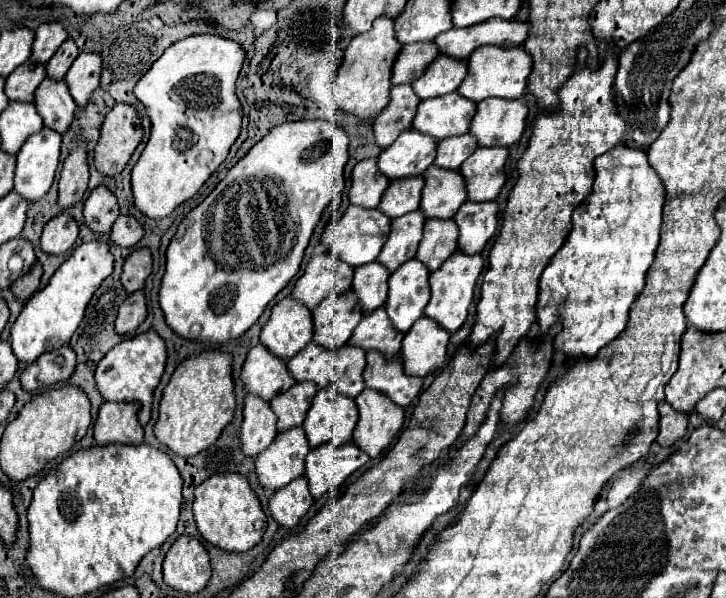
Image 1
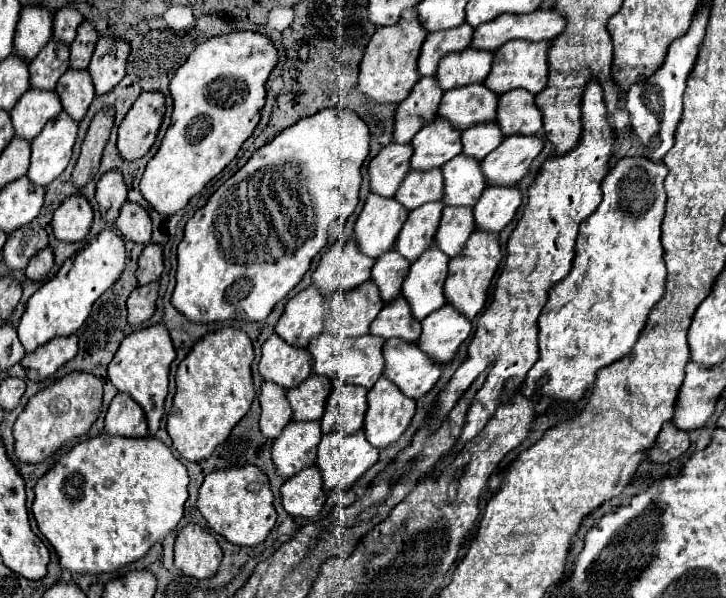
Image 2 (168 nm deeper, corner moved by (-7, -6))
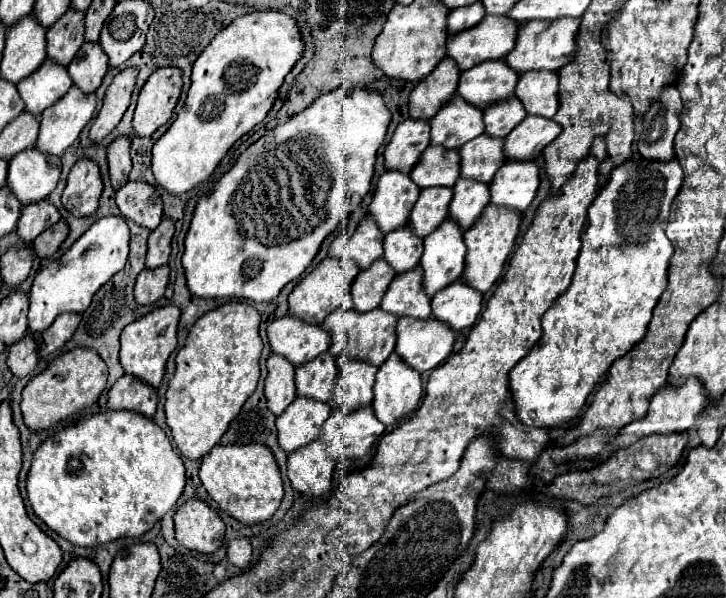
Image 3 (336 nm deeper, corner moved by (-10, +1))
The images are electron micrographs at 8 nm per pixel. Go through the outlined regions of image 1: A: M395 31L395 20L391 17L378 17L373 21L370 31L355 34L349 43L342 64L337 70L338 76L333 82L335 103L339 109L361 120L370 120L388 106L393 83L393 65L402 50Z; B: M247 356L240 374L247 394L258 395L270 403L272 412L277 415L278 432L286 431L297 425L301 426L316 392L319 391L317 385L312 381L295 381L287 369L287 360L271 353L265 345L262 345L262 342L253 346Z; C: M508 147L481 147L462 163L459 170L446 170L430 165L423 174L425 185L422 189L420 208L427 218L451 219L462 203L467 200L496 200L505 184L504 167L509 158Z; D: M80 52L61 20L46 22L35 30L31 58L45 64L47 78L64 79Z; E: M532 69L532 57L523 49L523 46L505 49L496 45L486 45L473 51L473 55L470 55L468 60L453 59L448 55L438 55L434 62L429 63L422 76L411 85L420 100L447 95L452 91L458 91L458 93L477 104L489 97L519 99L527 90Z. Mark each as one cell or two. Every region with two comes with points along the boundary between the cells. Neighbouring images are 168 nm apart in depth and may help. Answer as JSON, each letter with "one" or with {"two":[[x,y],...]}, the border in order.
{"A":"one","B":{"two":[[296,381],[292,386],[278,393],[269,402]]},"C":{"two":[[459,170],[465,181],[467,199]]},"D":{"two":[[68,36],[56,50],[44,63]]},"E":{"two":[[467,60],[467,73],[457,87],[457,90]]}}

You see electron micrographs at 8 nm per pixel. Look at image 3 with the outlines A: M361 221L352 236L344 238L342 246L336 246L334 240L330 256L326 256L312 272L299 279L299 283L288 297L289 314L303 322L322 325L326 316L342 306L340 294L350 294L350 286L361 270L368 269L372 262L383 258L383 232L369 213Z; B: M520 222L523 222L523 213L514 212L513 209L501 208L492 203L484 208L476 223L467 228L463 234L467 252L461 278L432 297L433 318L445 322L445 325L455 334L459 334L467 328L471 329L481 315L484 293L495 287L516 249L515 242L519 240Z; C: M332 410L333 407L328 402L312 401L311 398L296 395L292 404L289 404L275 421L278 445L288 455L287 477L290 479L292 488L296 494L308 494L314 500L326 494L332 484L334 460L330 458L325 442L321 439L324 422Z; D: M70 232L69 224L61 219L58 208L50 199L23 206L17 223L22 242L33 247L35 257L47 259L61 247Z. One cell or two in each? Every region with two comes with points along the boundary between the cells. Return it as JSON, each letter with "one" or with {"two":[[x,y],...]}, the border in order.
{"A":{"two":[[330,256],[332,255],[338,259],[350,258],[361,269]]},"B":{"two":[[462,277],[469,285],[483,293]]},"C":{"two":[[320,438],[318,437],[302,445],[288,455]]},"D":{"two":[[61,219],[58,219],[44,229],[30,245]]}}

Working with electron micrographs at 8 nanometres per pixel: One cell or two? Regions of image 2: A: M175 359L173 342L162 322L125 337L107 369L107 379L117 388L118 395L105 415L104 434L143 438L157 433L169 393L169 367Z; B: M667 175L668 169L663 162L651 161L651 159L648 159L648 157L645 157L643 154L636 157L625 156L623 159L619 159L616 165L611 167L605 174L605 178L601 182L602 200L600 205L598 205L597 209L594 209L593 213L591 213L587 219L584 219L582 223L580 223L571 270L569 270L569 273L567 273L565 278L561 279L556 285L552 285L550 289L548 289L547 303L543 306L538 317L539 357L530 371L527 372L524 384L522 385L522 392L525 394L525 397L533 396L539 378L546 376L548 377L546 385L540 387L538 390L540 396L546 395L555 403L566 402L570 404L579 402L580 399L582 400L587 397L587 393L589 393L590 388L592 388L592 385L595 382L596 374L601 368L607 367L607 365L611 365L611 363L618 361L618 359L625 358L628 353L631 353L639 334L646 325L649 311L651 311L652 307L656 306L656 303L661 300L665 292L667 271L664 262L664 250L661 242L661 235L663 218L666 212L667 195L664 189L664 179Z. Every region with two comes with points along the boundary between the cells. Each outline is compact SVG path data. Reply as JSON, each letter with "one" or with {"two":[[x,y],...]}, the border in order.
{"A":{"two":[[118,393],[126,393],[143,411],[150,435]]},"B":"one"}

